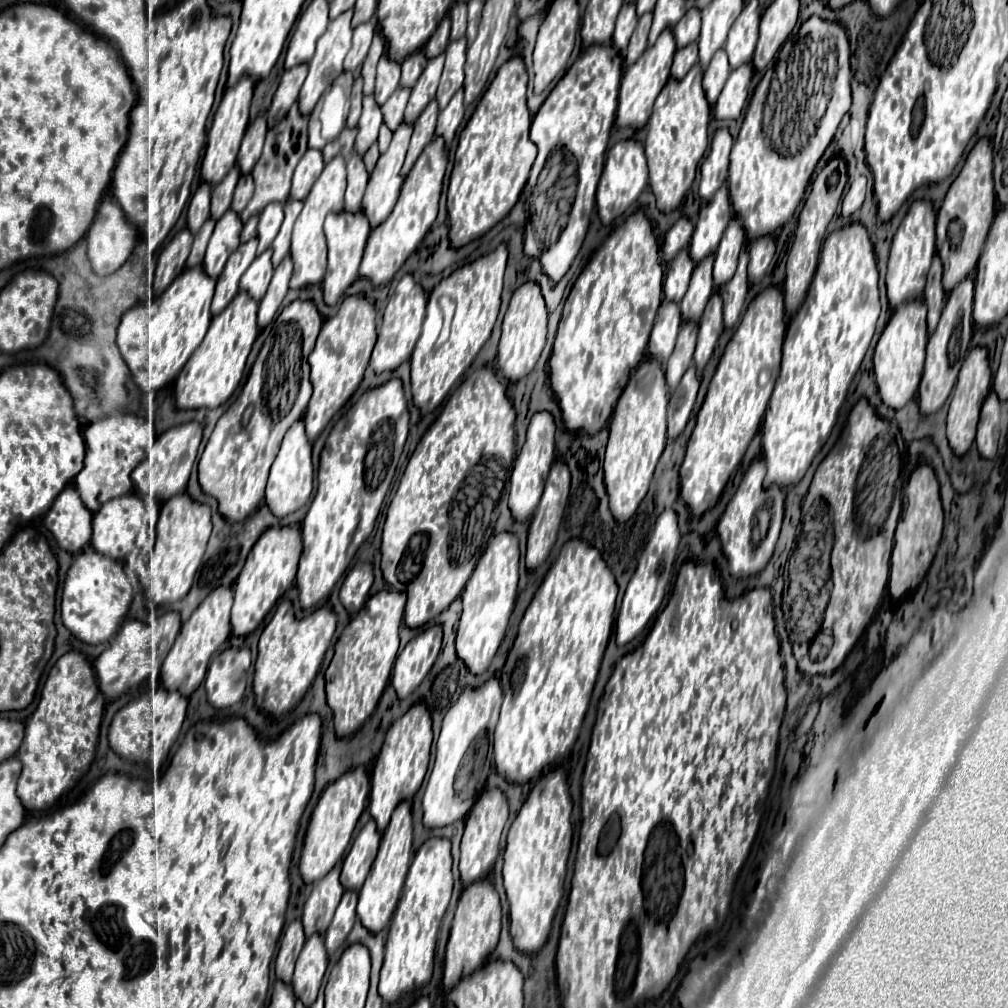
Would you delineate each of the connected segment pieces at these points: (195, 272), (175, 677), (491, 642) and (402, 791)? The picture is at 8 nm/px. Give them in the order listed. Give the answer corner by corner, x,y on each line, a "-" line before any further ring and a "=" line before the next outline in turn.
203,266
185,268
161,298
143,300
123,314
117,328
117,346
141,392
159,390
177,378
209,328
213,292
215,280
205,274
=
217,586
191,614
187,622
183,622
181,632
169,650
160,671
160,681
167,690
179,690
183,696
189,696
205,678
209,658
217,648
229,638
231,624
229,624
229,610
233,604
233,590
225,586
=
499,532
489,540
489,546
481,554
463,594
463,612
457,628
455,647
459,658
467,664
473,674
481,674
491,658
495,656
507,622
517,598
517,580
519,580
519,538
513,532
=
413,704
401,718
397,718
385,736
381,752
375,760
371,774
371,794
369,794
369,812
377,822
379,832
383,832
389,824
391,812
401,800
411,800
419,790
427,766
429,766
429,750
433,742
431,732
431,716
423,704

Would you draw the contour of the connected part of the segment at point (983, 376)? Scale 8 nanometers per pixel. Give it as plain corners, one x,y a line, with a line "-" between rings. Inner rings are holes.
977,346
977,348
967,352
967,356
961,364
959,378
957,378
955,392
953,392
953,400
951,400
949,414
947,414
947,438
949,438
949,446
953,448
953,452
957,456
965,454
975,440
979,410
981,410
985,396
989,394
989,386
991,386
991,368
989,368
989,358
987,358
987,348

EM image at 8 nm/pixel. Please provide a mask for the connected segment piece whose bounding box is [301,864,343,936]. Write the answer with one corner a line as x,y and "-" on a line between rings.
337,864
325,878
315,882
303,906
303,918
301,918
307,936
311,936
313,932
325,934
333,918
333,912
341,900
341,894
343,894
339,874
341,874
341,864

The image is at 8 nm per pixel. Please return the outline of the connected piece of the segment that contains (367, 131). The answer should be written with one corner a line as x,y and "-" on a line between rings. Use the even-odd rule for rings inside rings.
365,96
363,98
363,114
359,118
359,134
357,134
357,140
355,140
355,152
359,152
361,156
365,154
365,150
377,140
377,132
379,132
379,126
383,122
383,114
381,114
381,108
379,104
373,100
373,96

